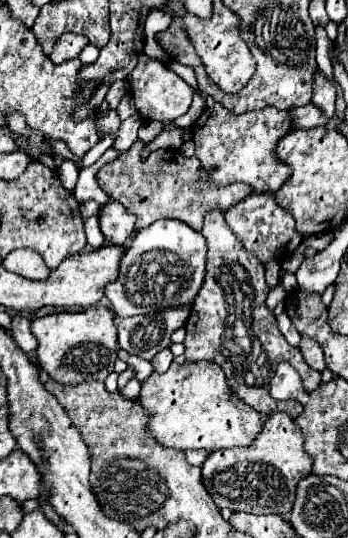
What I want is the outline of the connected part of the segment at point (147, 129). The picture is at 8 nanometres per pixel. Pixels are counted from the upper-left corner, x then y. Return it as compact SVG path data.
M159 121L144 122L139 128L138 138L147 144L158 136L164 128L164 124Z

